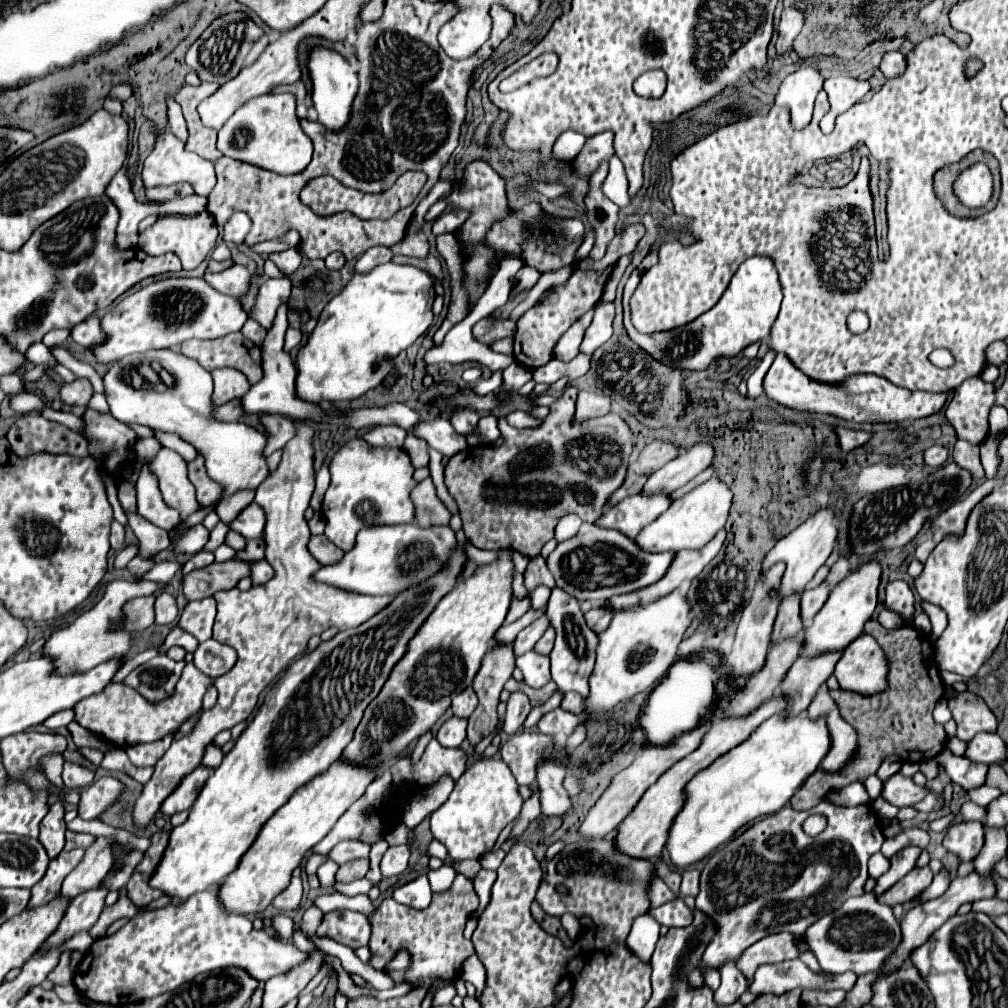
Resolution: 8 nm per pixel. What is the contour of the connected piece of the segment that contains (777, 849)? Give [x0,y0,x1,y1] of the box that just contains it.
[687,800,885,988]

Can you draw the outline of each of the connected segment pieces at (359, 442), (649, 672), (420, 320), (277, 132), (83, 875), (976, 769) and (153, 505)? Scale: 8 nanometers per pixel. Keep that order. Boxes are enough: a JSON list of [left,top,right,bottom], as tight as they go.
[[323,438,417,550],[585,590,691,720],[297,264,435,404],[217,94,313,176],[61,838,113,898],[935,748,987,792],[137,470,181,526]]

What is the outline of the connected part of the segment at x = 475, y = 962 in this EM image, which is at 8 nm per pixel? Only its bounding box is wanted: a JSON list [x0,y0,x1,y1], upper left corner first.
[461,954,485,998]

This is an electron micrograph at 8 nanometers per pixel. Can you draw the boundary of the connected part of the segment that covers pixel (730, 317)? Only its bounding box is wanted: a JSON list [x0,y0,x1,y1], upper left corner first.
[623,256,783,370]

